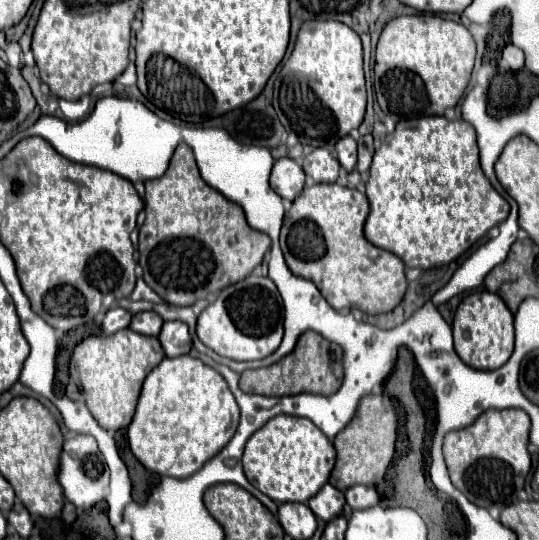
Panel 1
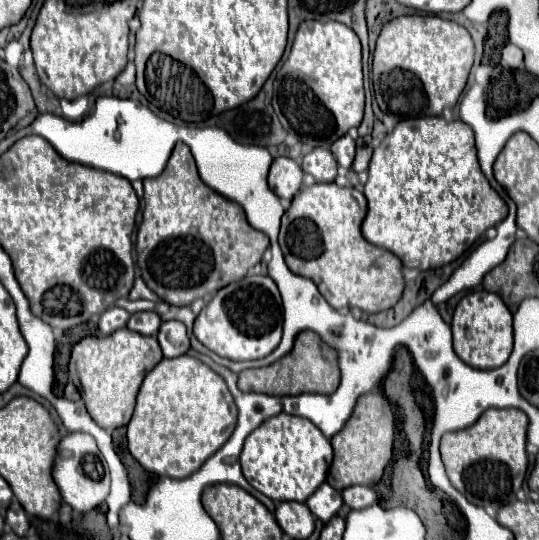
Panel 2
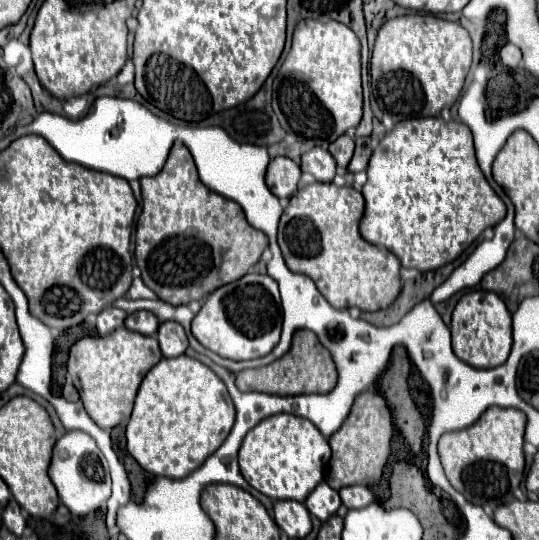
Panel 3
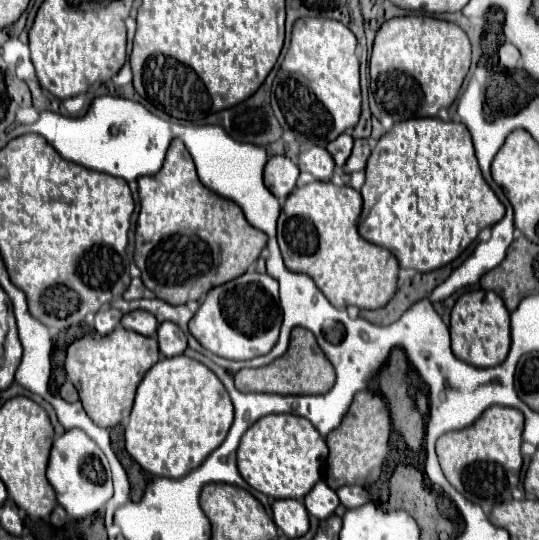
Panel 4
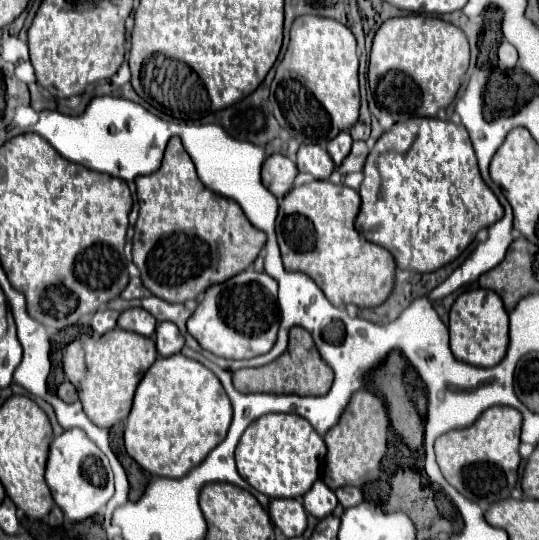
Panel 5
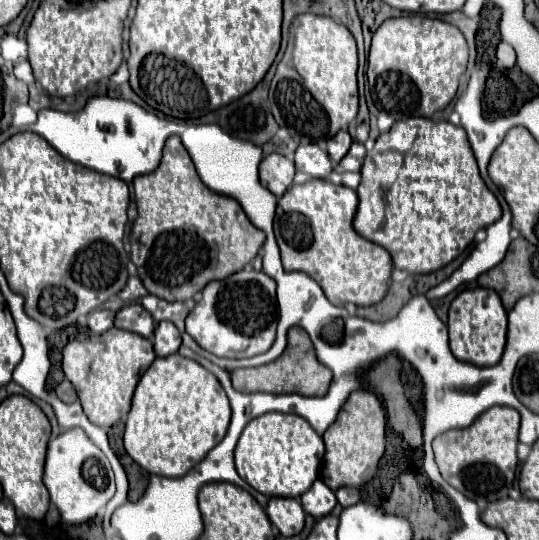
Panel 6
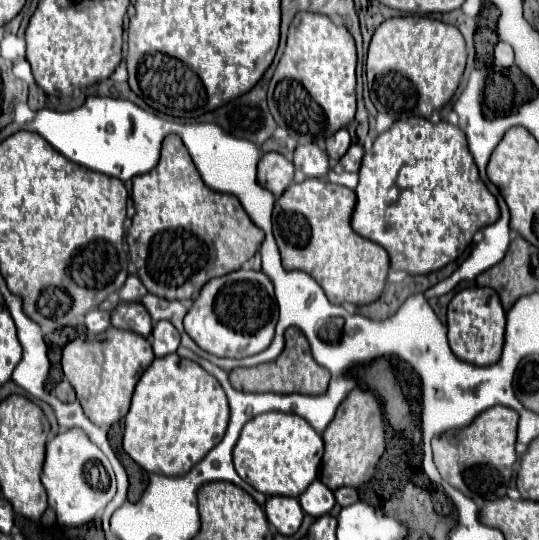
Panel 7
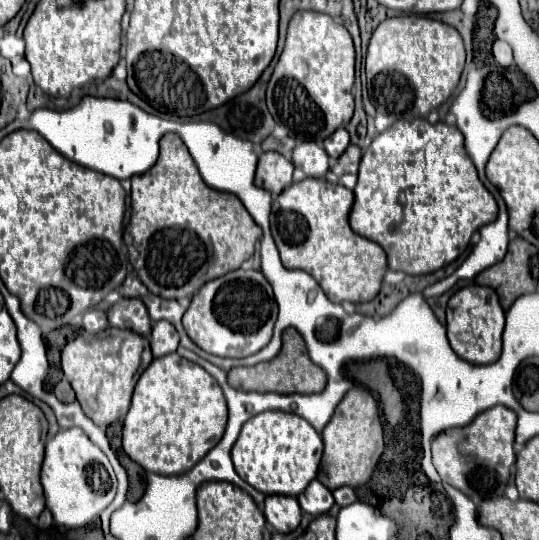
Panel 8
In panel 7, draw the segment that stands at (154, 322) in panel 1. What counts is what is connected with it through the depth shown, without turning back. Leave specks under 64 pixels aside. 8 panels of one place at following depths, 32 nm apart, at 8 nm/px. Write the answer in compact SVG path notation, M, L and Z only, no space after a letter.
M120 302L112 310L110 322L114 328L132 330L132 332L146 336L146 338L152 332L152 318L148 316L148 310L140 302Z

